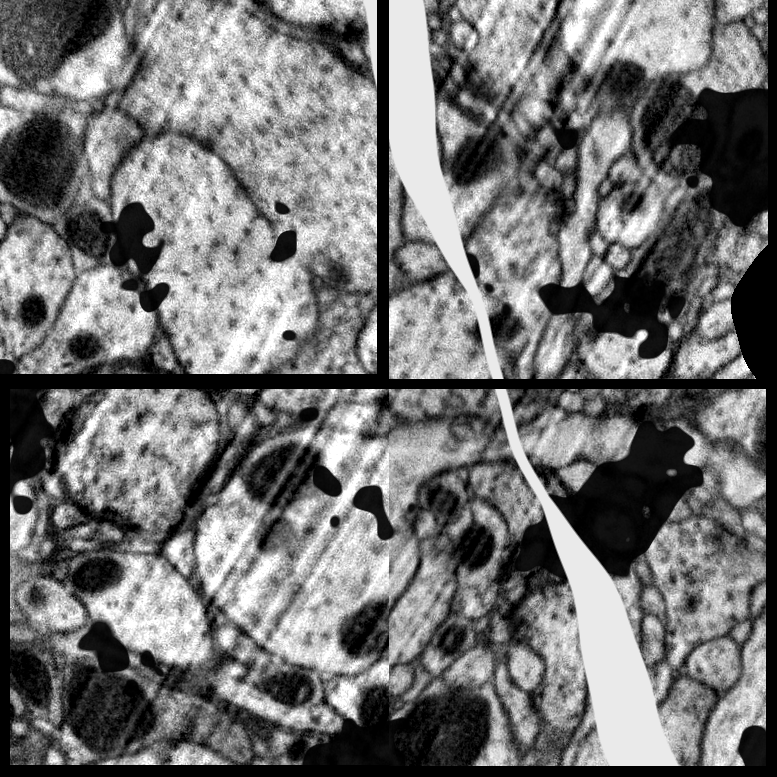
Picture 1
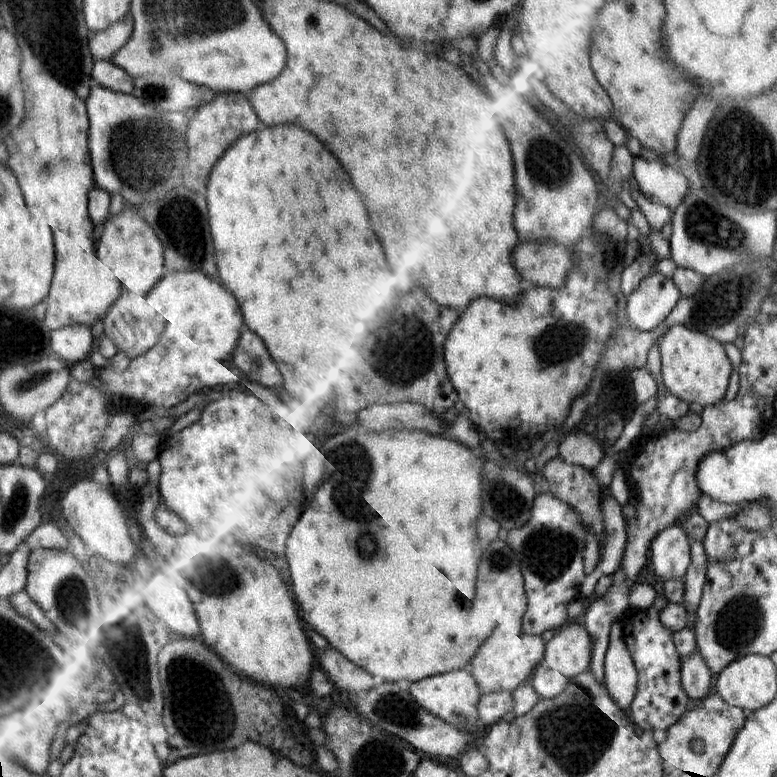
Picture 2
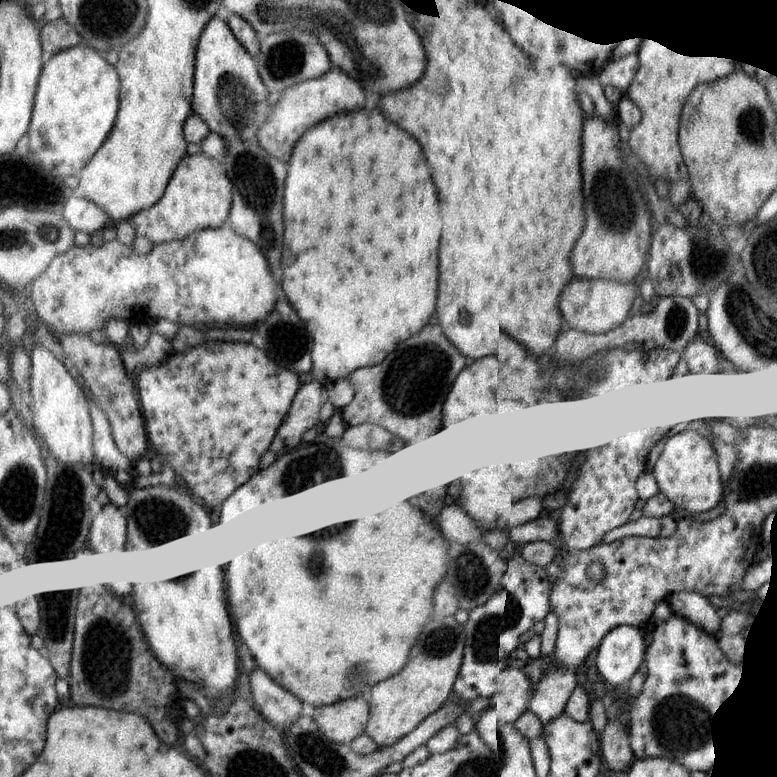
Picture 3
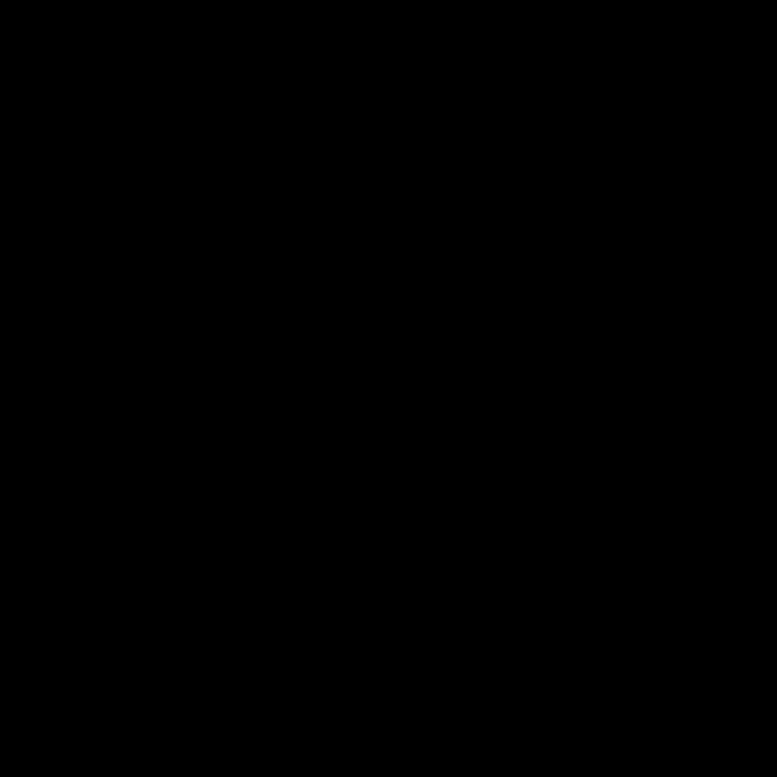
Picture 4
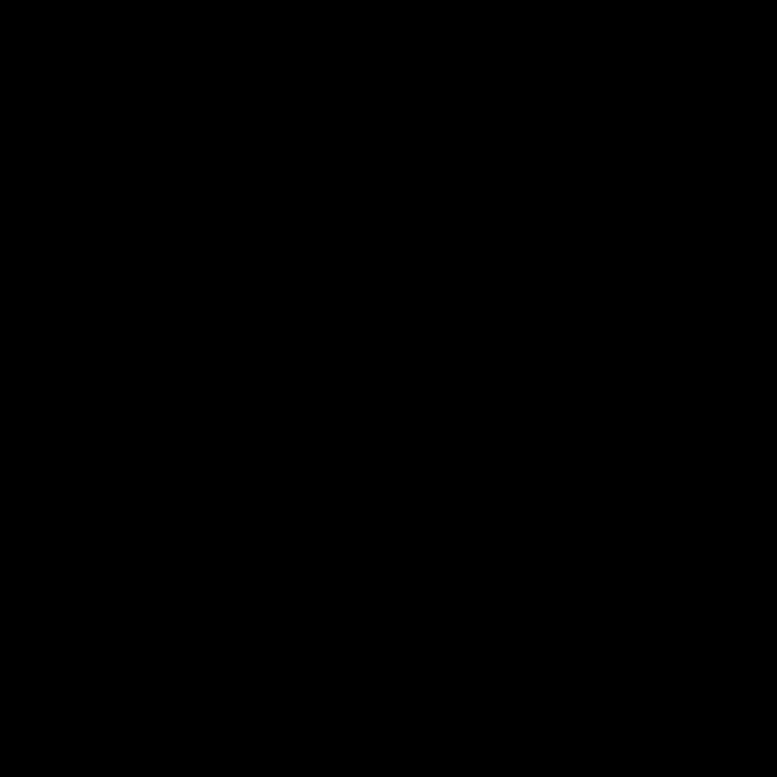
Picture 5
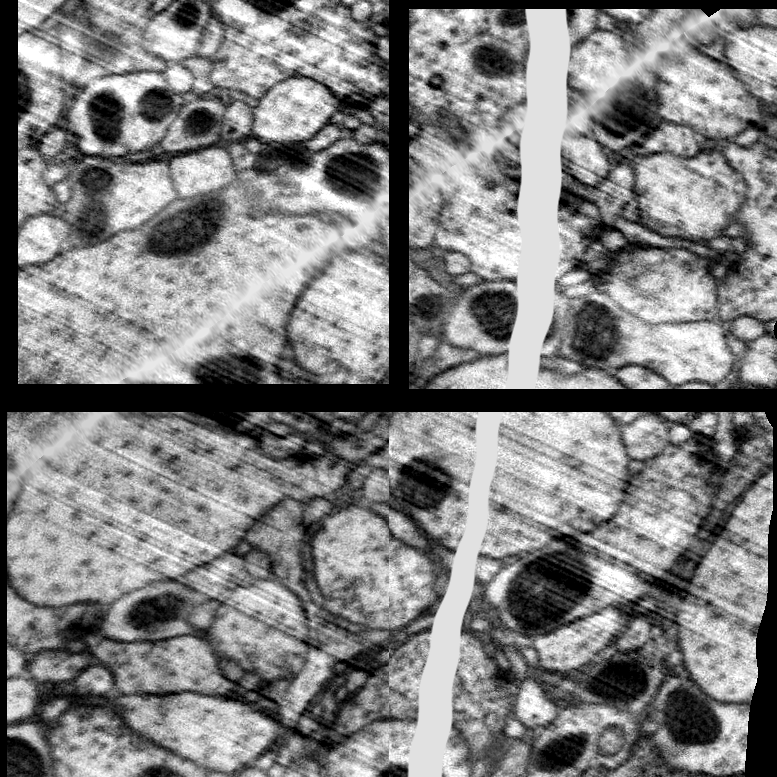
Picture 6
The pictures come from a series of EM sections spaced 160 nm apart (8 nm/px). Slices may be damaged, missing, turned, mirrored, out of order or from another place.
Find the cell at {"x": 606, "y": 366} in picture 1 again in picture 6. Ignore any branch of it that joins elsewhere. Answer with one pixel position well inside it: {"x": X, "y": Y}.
{"x": 293, "y": 111}

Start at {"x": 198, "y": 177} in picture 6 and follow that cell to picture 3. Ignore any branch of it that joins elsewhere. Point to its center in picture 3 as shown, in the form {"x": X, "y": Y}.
{"x": 595, "y": 308}

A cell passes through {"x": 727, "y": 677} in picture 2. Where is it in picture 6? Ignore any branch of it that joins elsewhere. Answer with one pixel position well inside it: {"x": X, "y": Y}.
{"x": 598, "y": 62}

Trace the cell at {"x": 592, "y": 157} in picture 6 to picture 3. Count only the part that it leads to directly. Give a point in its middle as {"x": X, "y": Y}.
{"x": 503, "y": 698}

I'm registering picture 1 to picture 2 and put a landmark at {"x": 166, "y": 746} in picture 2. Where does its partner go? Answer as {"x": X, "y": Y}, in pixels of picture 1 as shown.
{"x": 70, "y": 755}

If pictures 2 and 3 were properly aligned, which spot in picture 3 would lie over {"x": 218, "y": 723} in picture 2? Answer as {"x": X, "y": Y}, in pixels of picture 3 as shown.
{"x": 117, "y": 686}

